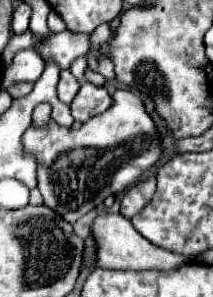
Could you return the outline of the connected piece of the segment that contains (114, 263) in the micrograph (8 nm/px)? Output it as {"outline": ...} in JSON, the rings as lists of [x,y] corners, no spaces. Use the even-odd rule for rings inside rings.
{"outline":[[[102,214],[94,220],[92,224],[92,234],[98,244],[98,266],[108,268],[108,270],[158,270],[158,272],[168,272],[174,268],[180,268],[188,264],[192,258],[174,254],[168,250],[162,250],[160,246],[154,246],[148,242],[142,234],[136,232],[132,222],[128,218],[122,218],[122,214]]]}

